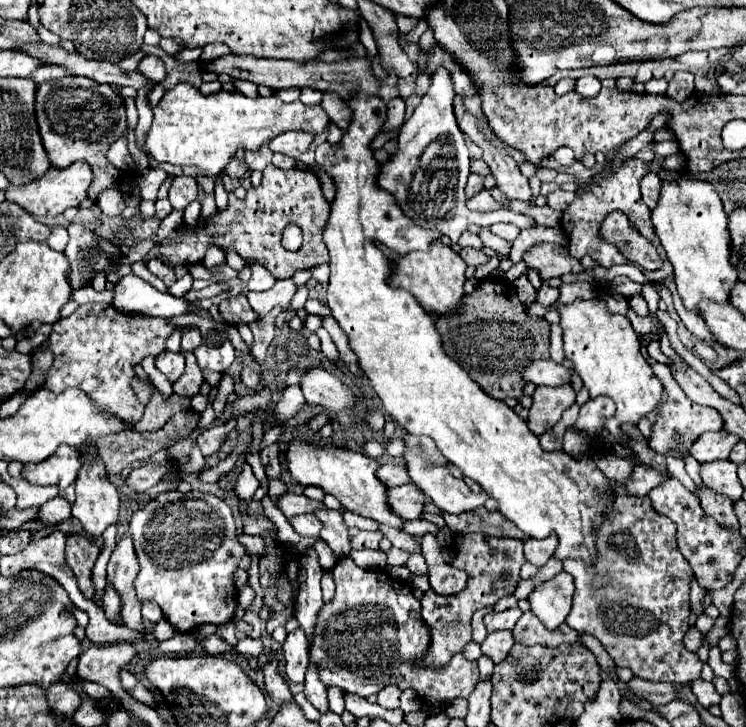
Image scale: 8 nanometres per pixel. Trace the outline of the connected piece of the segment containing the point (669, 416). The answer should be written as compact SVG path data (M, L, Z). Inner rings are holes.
M654 364L652 370L654 370L654 374L662 380L668 398L666 398L666 402L660 406L658 420L656 420L656 424L652 426L652 438L650 438L648 442L652 444L652 450L656 450L656 452L660 452L660 454L664 454L664 452L676 448L676 450L680 452L680 458L682 458L682 454L688 452L690 442L694 442L702 432L708 432L708 430L718 432L718 430L722 430L724 420L722 420L720 412L716 412L714 408L710 408L710 406L700 406L700 404L696 404L696 402L690 402L690 398L688 398L688 396L680 390L680 386L676 384L676 380L674 380L674 376L672 376L672 372L670 372L668 366L664 366L664 364Z

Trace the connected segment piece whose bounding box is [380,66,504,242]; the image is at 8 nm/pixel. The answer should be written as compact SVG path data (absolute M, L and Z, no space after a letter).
M440 66L432 74L432 84L428 94L422 98L410 120L398 132L398 152L388 164L380 166L380 186L400 200L404 214L408 214L416 224L428 230L442 230L452 242L458 242L470 224L490 226L494 222L504 222L504 212L472 212L466 206L464 186L470 174L470 156L464 142L464 134L458 128L454 108L454 84L450 72Z

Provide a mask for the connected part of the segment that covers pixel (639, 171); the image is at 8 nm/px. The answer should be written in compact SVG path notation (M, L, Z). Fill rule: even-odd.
M630 158L622 164L622 168L618 168L612 176L608 178L600 178L594 186L582 186L576 190L576 200L562 212L562 228L568 236L568 250L572 256L582 258L586 254L590 254L600 266L610 268L612 264L624 264L626 258L618 252L618 250L610 250L610 246L598 238L594 238L594 232L598 230L596 226L600 226L600 222L604 220L604 214L608 214L610 210L622 210L624 214L628 214L628 218L632 220L632 224L640 230L640 234L644 234L644 238L648 238L650 242L654 242L654 246L658 250L662 250L662 244L654 232L654 224L650 218L650 210L648 206L644 206L642 198L640 198L640 180L644 178L644 174L650 172L650 164L638 158Z

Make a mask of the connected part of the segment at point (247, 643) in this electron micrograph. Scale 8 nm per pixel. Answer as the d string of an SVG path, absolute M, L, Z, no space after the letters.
M250 636L244 637L239 640L235 646L235 649L242 653L258 657L264 652L264 646L260 639L254 639Z

